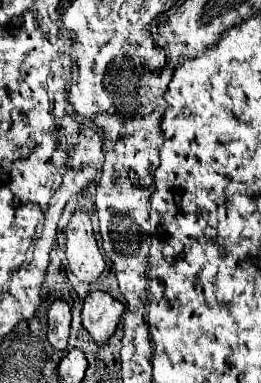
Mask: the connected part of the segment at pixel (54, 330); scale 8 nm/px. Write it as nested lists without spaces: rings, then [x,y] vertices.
[[[53,300],[49,312],[47,312],[49,328],[47,328],[47,340],[55,350],[67,348],[69,338],[69,326],[71,326],[71,308],[65,300]]]

